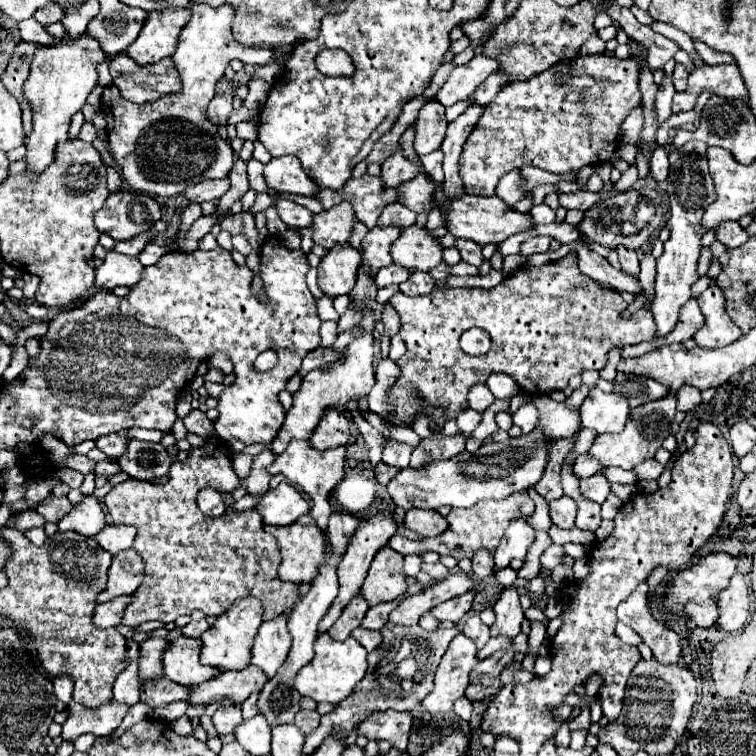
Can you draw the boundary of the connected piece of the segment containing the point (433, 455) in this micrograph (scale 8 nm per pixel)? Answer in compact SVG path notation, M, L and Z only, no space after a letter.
M432 429L432 435L426 439L420 439L418 447L412 451L412 465L424 465L424 461L434 459L448 459L466 449L466 437L462 433L458 435L444 435L440 429Z

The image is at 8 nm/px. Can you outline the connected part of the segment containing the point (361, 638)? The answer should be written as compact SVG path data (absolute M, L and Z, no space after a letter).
M354 629L352 631L352 637L368 651L368 653L372 653L374 649L378 649L380 647L380 643L382 643L382 633L380 631L368 631L368 629Z

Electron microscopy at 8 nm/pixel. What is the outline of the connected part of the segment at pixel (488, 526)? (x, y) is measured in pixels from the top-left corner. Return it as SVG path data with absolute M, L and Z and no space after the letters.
M518 491L510 497L506 497L502 503L490 505L490 509L482 509L482 511L474 511L474 509L452 509L448 513L448 523L450 527L436 537L428 537L422 541L412 541L408 537L402 535L394 535L390 539L390 547L402 555L422 555L424 551L434 551L440 555L450 555L454 559L472 559L476 551L486 549L488 553L496 553L496 547L504 535L506 525L510 523L512 517L524 517L524 515L532 515L534 513L534 501L528 497L528 491Z

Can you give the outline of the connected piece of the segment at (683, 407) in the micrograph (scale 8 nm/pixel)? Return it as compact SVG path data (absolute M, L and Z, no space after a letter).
M684 385L676 391L678 395L678 411L692 411L700 405L700 389L694 385Z

